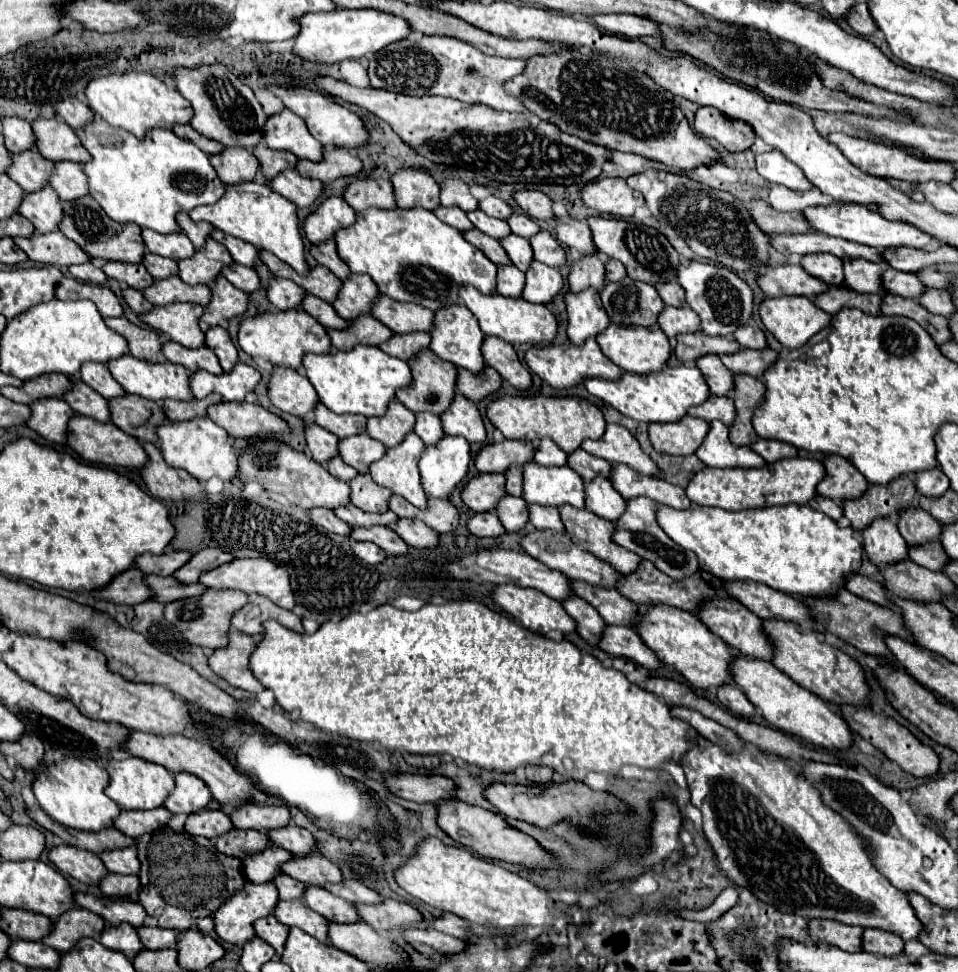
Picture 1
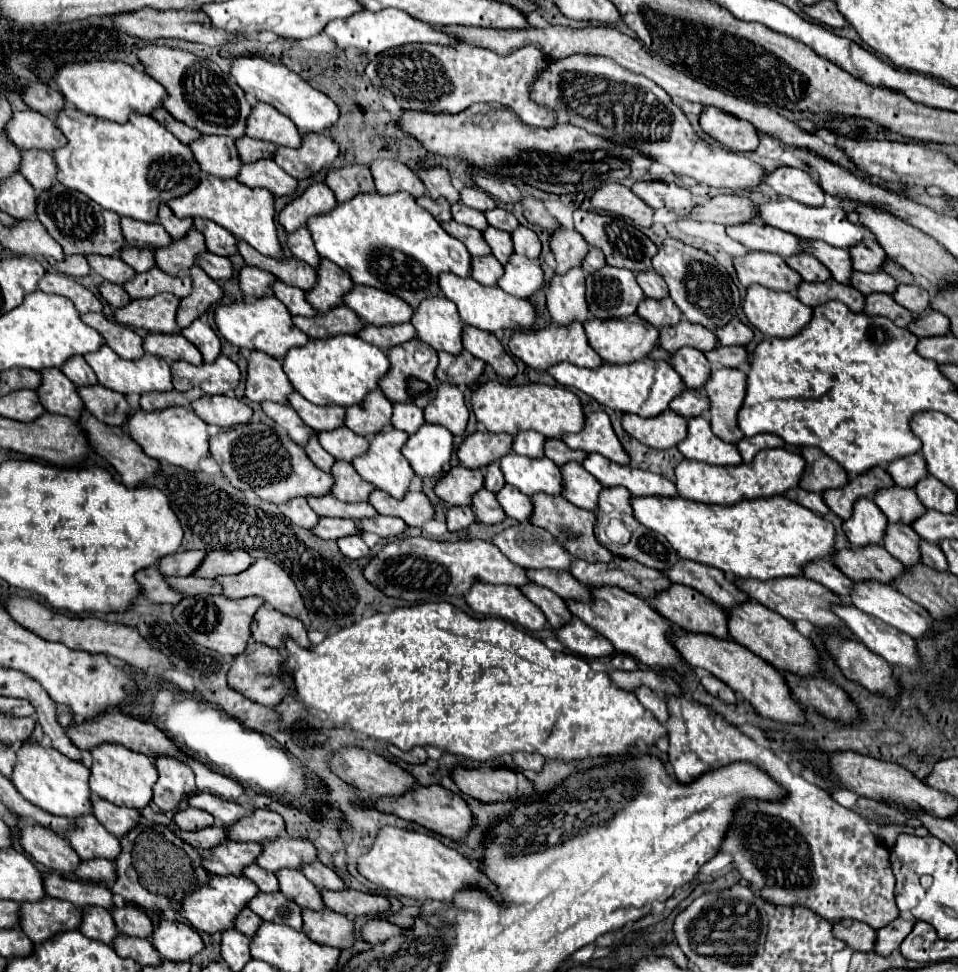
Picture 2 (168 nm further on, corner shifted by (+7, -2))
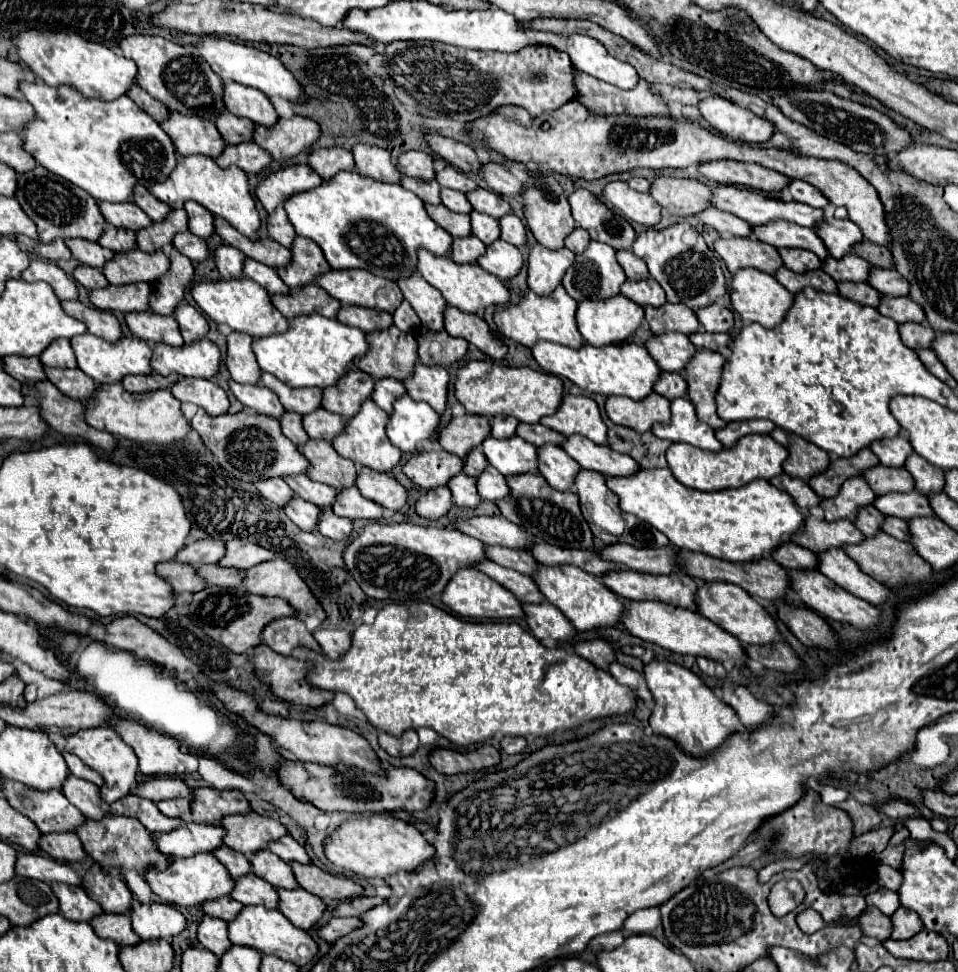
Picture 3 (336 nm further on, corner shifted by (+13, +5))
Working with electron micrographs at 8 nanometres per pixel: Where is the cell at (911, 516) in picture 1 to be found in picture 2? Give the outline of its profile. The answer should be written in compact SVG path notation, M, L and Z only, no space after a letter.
M891 487L891 489L881 489L875 495L877 507L885 513L889 523L905 523L913 525L921 515L925 515L925 507L917 499L913 489L903 489L903 487Z

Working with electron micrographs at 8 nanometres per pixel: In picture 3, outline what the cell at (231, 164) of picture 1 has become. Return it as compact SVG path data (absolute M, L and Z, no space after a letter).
M169 112L169 118L161 124L161 128L171 136L171 142L181 156L205 154L215 158L225 148L225 140L221 138L215 124L199 116Z

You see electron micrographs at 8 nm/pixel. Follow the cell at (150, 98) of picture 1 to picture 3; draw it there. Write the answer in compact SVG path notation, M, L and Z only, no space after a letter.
M23 30L13 36L13 44L19 52L19 60L25 62L37 78L51 86L71 84L83 96L93 96L99 100L115 100L123 96L129 86L135 82L135 64L107 46L97 42L89 42L79 34L71 32L39 32L39 30Z

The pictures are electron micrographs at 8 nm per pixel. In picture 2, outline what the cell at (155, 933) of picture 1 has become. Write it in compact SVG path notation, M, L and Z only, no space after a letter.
M125 905L125 907L113 907L111 915L115 919L117 929L123 935L129 937L141 937L141 939L151 939L155 927L151 923L151 919L147 917L145 911L133 907L133 905Z

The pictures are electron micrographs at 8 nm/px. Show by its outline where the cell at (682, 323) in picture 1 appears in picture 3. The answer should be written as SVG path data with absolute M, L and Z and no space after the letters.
M647 278L647 280L625 280L623 282L623 288L621 288L621 294L625 294L627 298L631 298L633 302L637 302L639 306L663 306L667 300L665 300L665 292L663 288L653 280L653 278Z

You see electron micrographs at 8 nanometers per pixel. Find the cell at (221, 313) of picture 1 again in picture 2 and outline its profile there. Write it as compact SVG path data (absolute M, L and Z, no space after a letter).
M195 265L191 269L191 279L193 279L193 291L185 299L181 299L181 305L177 309L179 329L189 327L211 305L215 305L215 303L219 303L223 299L221 285L217 281L213 281L199 265Z

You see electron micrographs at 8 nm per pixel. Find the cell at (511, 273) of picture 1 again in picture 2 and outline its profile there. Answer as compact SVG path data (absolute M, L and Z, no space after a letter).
M493 255L487 257L473 257L473 269L471 269L471 277L485 285L485 287L495 287L497 279L501 279L503 275L503 265L497 263L497 259Z

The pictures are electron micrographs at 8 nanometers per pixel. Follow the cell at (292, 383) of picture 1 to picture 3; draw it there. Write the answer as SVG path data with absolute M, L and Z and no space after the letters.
M231 332L227 336L225 366L231 378L239 384L257 384L261 368L251 350L251 336L245 332Z

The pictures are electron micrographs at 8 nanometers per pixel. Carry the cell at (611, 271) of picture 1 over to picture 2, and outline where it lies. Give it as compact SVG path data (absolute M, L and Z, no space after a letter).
M589 249L587 257L583 261L583 269L587 269L589 273L593 273L593 271L599 271L601 267L605 267L605 265L607 265L605 263L605 255L601 255L599 249Z

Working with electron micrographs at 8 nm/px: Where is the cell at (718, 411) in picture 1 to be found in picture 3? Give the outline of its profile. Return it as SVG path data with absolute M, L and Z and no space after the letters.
M661 372L653 390L657 394L673 400L673 398L679 398L679 396L685 396L687 394L687 382L685 382L685 378L681 374Z

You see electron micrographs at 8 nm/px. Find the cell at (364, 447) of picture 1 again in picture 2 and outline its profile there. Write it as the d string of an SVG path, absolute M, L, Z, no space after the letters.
M349 427L319 433L319 443L337 461L347 461L347 463L351 463L357 455L363 455L365 449L369 449L369 443L357 433L353 433Z

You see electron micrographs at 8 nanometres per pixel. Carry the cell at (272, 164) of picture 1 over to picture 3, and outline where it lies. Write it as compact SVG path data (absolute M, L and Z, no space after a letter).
M229 112L215 116L215 126L227 144L247 142L247 140L251 140L251 134L253 134L253 122L251 120L233 116Z

